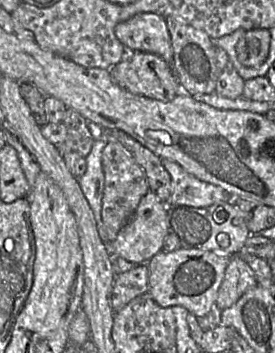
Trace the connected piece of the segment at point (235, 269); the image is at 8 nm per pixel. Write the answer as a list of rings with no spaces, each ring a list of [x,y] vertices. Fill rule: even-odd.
[[[233,256],[226,268],[224,279],[218,290],[216,305],[221,310],[230,308],[249,289],[259,285],[255,272],[240,256]]]

